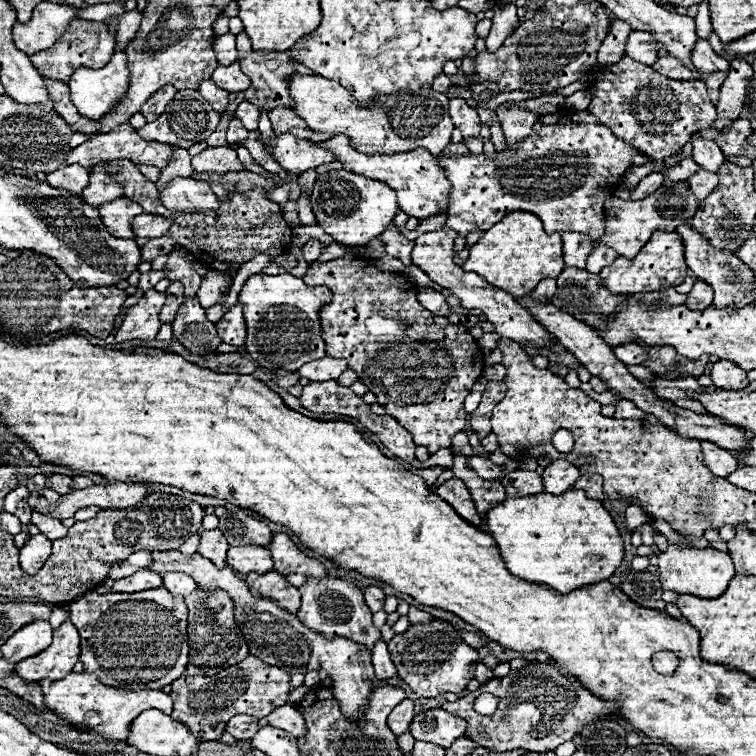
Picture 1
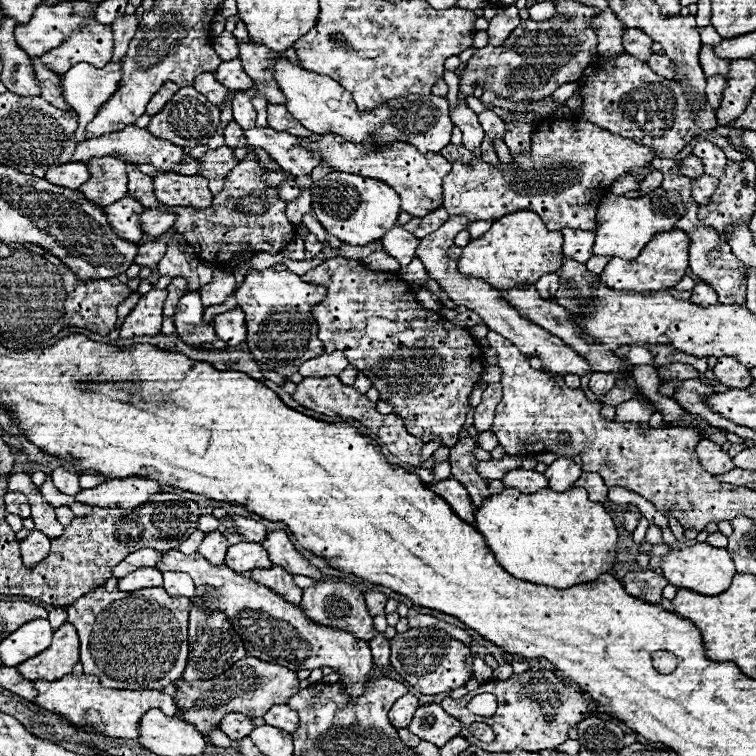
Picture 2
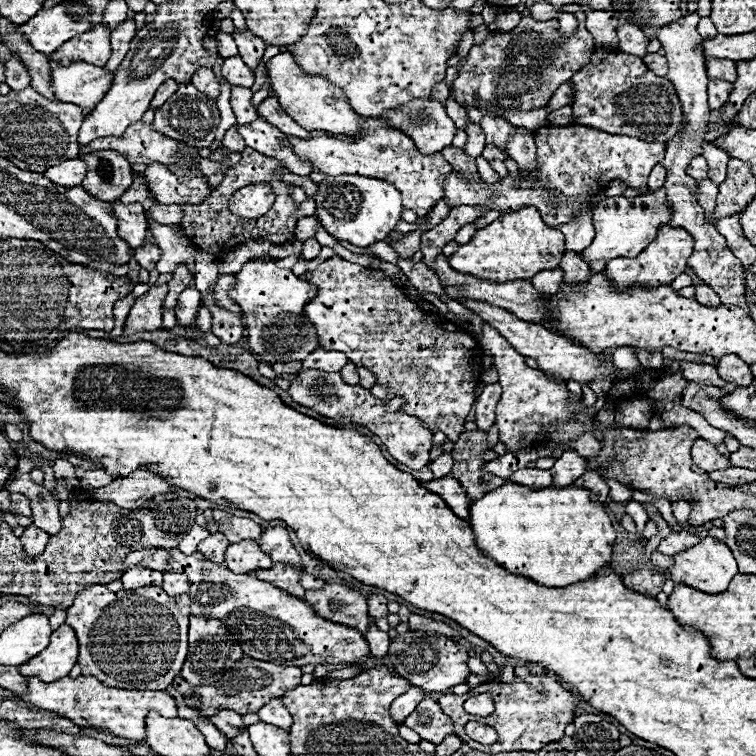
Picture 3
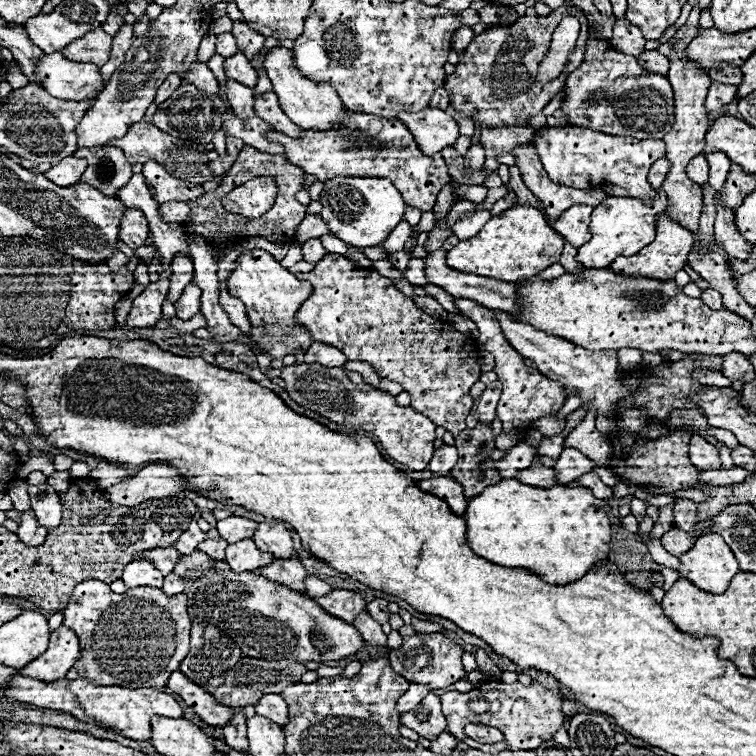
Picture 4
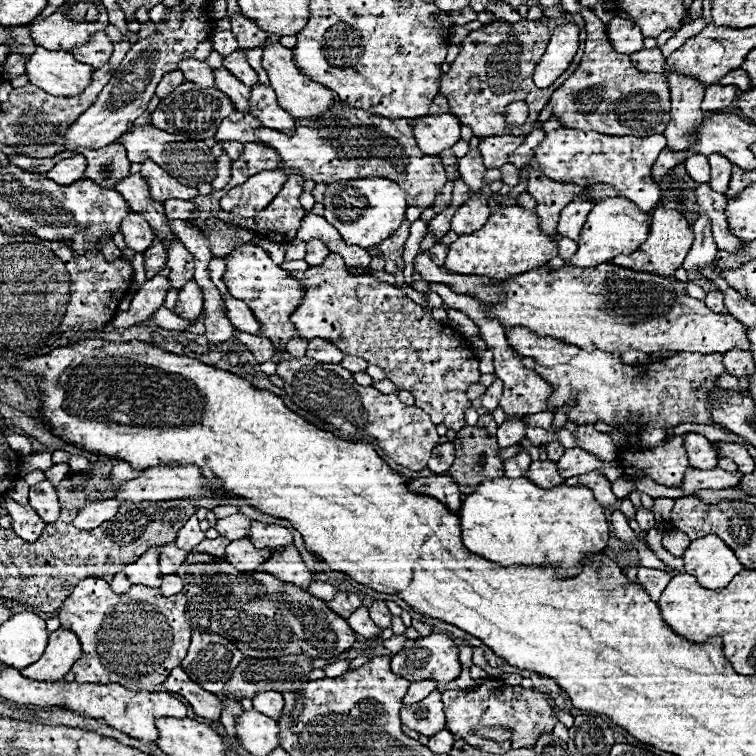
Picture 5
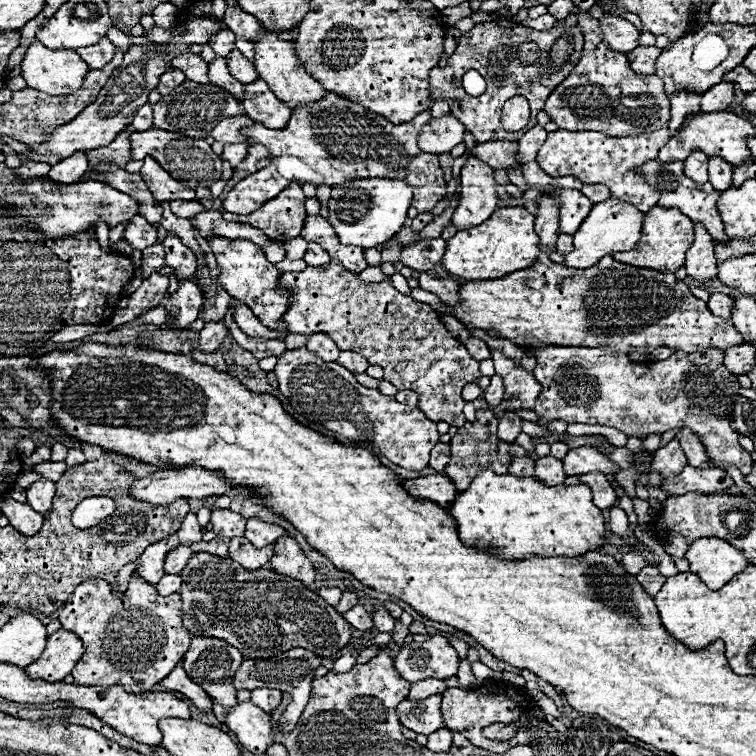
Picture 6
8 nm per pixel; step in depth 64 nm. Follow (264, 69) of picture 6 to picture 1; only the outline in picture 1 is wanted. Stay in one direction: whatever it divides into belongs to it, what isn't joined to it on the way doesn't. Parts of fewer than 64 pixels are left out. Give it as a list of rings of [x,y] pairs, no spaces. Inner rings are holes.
[[[296,74],[290,78],[290,94],[296,102],[294,112],[304,118],[312,130],[346,134],[350,138],[350,144],[366,154],[426,148],[432,156],[440,156],[442,150],[450,144],[450,134],[454,130],[454,124],[448,116],[448,98],[446,94],[434,90],[382,94],[380,100],[362,106],[338,82],[322,76]]]

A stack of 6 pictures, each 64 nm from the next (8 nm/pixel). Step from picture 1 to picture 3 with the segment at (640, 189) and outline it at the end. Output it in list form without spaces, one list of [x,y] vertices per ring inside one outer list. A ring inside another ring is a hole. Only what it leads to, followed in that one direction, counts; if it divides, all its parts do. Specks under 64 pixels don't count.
[[[656,164],[656,166],[654,166],[654,170],[652,170],[652,172],[650,172],[650,176],[648,176],[648,182],[646,182],[648,190],[650,190],[650,192],[654,192],[654,190],[662,188],[664,178],[666,178],[666,170],[664,170],[660,164]]]

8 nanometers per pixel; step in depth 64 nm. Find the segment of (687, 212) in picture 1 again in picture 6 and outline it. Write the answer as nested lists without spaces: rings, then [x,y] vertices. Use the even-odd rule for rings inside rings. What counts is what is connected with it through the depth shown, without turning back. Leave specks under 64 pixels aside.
[[[608,198],[604,202],[594,204],[590,214],[586,216],[586,220],[580,224],[578,232],[574,234],[574,250],[564,258],[564,266],[584,270],[584,268],[594,266],[600,258],[604,258],[608,254],[634,250],[636,244],[640,242],[642,222],[644,222],[642,212],[624,200]]]

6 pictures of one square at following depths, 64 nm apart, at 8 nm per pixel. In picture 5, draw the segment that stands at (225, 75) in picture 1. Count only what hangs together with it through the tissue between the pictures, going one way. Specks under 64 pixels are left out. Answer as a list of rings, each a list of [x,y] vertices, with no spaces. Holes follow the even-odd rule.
[[[236,50],[236,52],[232,52],[230,56],[226,56],[224,58],[224,68],[232,74],[232,76],[236,76],[240,82],[244,82],[246,86],[256,86],[258,84],[258,74],[250,68],[250,64],[246,62],[246,56],[244,56],[244,52],[242,50]]]

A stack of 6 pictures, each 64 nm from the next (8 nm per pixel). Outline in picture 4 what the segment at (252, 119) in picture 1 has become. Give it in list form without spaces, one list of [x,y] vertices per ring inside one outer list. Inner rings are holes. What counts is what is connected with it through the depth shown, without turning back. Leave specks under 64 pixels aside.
[[[228,80],[226,84],[226,98],[238,118],[254,118],[254,90],[248,86],[242,86],[238,82]]]

